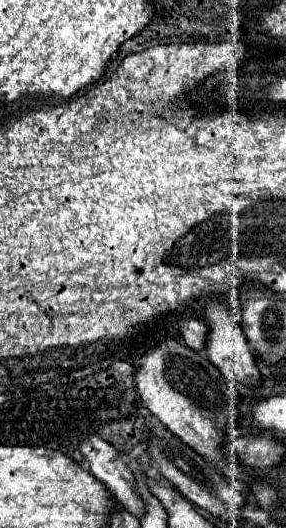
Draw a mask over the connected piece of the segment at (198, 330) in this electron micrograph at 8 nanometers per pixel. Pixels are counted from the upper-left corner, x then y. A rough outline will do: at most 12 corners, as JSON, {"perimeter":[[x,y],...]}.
{"perimeter":[[182,317],[178,331],[184,343],[202,351],[206,325],[194,317]]}

